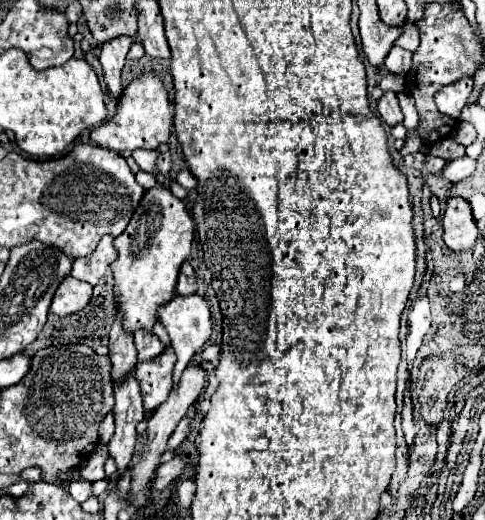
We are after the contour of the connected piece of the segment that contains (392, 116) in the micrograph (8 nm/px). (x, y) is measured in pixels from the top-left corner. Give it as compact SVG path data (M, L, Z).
M384 91L384 95L382 95L380 101L378 101L378 113L380 113L380 117L382 117L388 125L400 123L400 121L404 119L404 115L402 115L402 111L400 111L400 105L398 105L396 93Z

